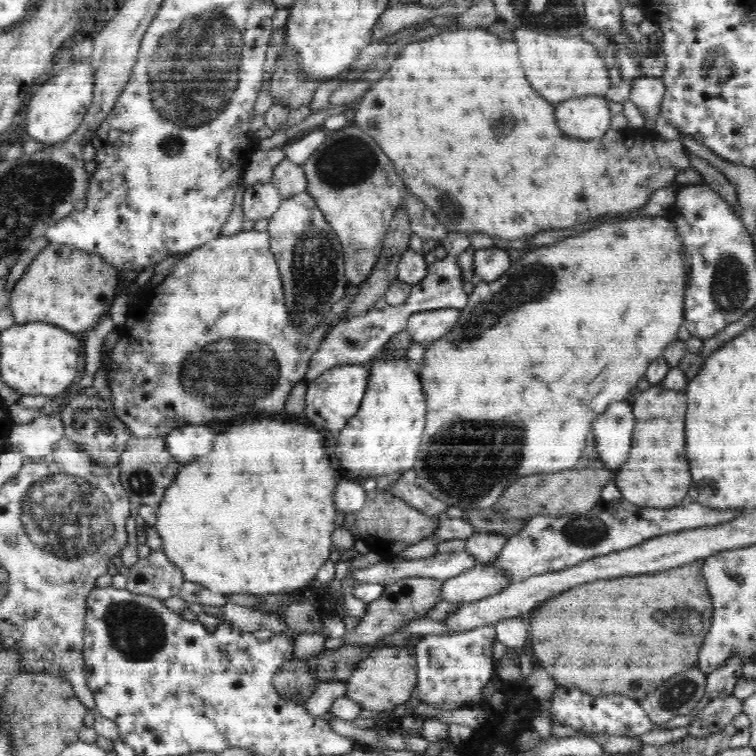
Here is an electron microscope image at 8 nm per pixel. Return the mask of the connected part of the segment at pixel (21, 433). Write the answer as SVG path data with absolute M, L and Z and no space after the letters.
M41 414L32 422L16 425L9 430L7 449L17 450L25 458L44 458L56 450L58 441L65 437L60 414Z

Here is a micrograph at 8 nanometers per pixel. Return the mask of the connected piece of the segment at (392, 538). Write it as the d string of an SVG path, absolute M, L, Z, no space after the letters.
M370 491L366 503L360 510L347 513L343 525L358 540L366 543L371 553L377 553L383 559L397 554L399 546L412 546L429 536L438 528L439 515L426 515L409 506L406 501L394 497L388 491Z

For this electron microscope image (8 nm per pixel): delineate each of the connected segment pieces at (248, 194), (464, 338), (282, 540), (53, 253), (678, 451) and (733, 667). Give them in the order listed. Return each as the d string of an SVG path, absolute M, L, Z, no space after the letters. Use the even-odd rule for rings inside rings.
M256 182L246 186L242 200L244 216L254 222L269 220L280 208L283 200L279 190L271 182Z
M667 215L661 217L639 217L634 219L629 219L626 221L618 220L613 221L613 224L604 224L604 226L598 226L598 228L592 228L590 232L584 232L576 238L566 238L562 242L556 242L556 244L550 244L550 246L542 246L530 254L524 254L521 260L518 262L512 262L508 272L504 274L498 281L492 283L480 283L475 282L474 291L468 296L467 304L465 308L460 309L459 322L450 332L447 333L442 339L438 340L436 343L432 344L427 348L425 364L423 368L418 371L419 378L423 381L424 395L427 397L427 416L425 422L425 431L421 436L421 450L419 451L419 457L415 462L413 467L416 473L416 478L412 480L415 485L422 487L424 490L428 491L429 494L444 502L447 507L456 506L460 507L463 511L472 509L485 509L490 508L498 500L500 500L501 494L504 489L511 484L514 484L516 480L522 478L524 475L536 475L536 474L547 474L560 471L567 471L568 468L574 468L576 463L579 462L579 458L582 456L584 447L587 443L587 436L592 434L592 422L612 404L612 402L624 401L628 398L630 390L636 386L636 383L640 378L644 378L646 374L646 368L650 366L650 362L654 362L656 358L663 356L664 350L667 348L668 344L673 340L678 339L678 330L682 326L682 320L684 320L684 286L686 286L687 280L690 279L690 265L687 264L686 258L686 246L683 244L682 234L679 233L679 228ZM614 358L618 358L618 374L616 374L616 380L608 378L608 366L612 366L612 362L616 362Z
M283 415L266 416L260 422L258 420L242 420L240 424L230 426L226 432L216 434L214 450L208 452L208 456L196 456L192 462L184 464L180 472L175 474L174 482L166 488L165 496L157 509L156 530L162 540L161 551L167 556L169 562L183 575L183 580L196 582L212 590L217 595L226 594L278 594L278 592L294 593L294 590L306 589L306 586L316 578L318 570L324 566L324 562L333 556L332 532L337 528L334 492L337 487L335 462L330 458L328 445L324 437L324 431L309 424L306 420L287 419Z
M45 242L36 250L36 253L36 257L26 268L21 280L14 286L13 292L10 293L8 307L12 311L16 324L50 323L62 326L68 332L84 336L109 314L110 306L114 303L114 298L118 296L116 292L118 276L116 276L115 266L108 264L95 253L86 253L74 246L61 246L56 243Z
M661 383L642 390L631 406L635 416L629 458L614 473L614 483L623 499L650 508L672 508L685 503L692 484L688 458L686 458L686 412L685 391L666 390Z
M732 654L724 666L707 675L705 696L710 700L733 696L734 686L742 680L743 665L744 658L741 658L741 654Z

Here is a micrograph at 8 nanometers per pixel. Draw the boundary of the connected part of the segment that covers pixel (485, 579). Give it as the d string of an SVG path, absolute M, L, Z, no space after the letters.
M477 564L458 576L452 576L442 584L442 600L455 603L476 602L504 590L510 579L496 567Z

